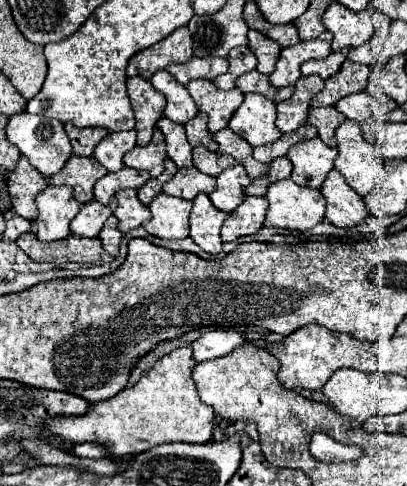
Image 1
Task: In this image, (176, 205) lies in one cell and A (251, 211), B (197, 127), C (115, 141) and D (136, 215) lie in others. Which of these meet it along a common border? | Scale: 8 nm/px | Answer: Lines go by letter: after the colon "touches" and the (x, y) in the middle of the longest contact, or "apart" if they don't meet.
A: apart
B: apart
C: apart
D: touches (150, 215)

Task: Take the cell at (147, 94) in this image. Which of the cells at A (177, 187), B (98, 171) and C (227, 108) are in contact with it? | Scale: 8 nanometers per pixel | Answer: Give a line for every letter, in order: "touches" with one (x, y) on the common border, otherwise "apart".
A: apart
B: apart
C: apart

